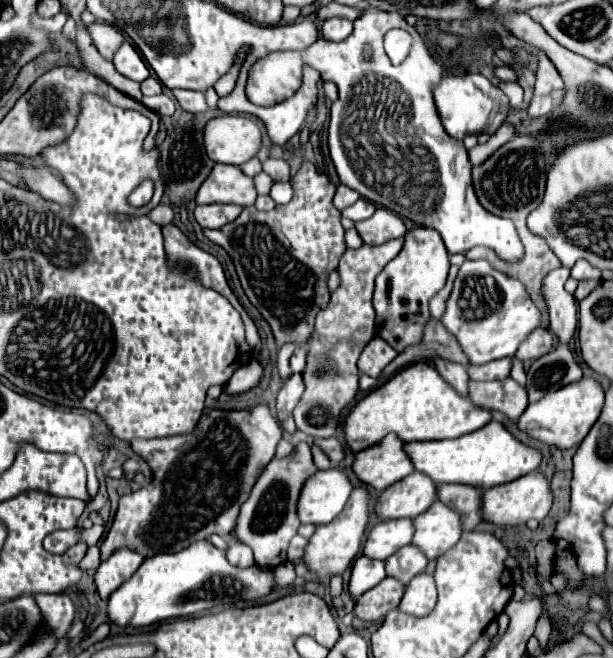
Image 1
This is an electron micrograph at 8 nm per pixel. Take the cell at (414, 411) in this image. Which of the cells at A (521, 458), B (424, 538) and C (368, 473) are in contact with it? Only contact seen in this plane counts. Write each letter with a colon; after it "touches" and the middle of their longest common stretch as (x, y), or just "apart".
A: touches (449, 438)
B: apart
C: touches (382, 439)

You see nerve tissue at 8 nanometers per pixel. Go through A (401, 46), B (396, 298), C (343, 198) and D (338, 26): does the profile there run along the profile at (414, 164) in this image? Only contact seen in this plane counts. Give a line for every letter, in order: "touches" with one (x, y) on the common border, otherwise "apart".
A: touches (409, 50)
B: touches (438, 234)
C: touches (351, 188)
D: touches (342, 39)

